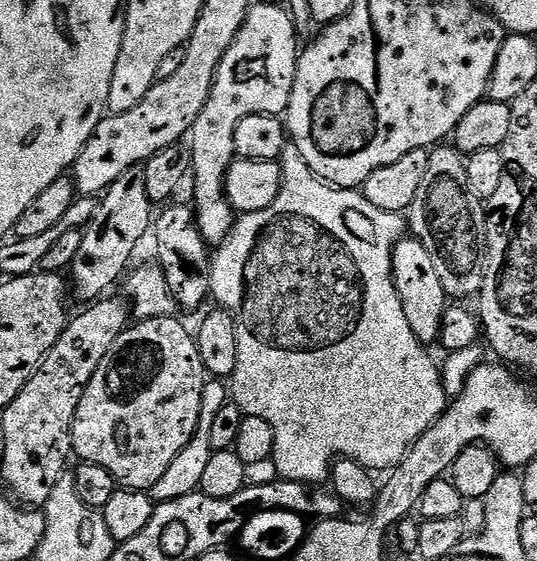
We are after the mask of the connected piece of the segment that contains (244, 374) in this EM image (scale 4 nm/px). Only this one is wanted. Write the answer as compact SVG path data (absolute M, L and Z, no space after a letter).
M287 146L282 152L280 163L282 189L280 194L276 194L276 202L272 202L272 206L264 210L239 215L234 221L234 229L217 245L210 262L209 295L214 300L218 299L217 303L231 313L238 329L236 366L232 375L234 385L229 385L229 395L233 404L240 406L243 414L264 418L264 422L272 426L276 434L272 465L278 471L275 473L283 480L315 486L325 485L329 481L330 470L334 467L336 458L355 460L371 470L393 470L406 457L410 447L441 418L448 407L439 365L434 365L433 358L426 356L427 349L412 334L408 318L404 318L404 306L394 285L392 254L398 241L407 235L407 217L401 212L376 210L376 206L372 206L372 202L368 202L368 198L361 191L335 188L333 184L318 179L304 162L298 149L293 146Z

